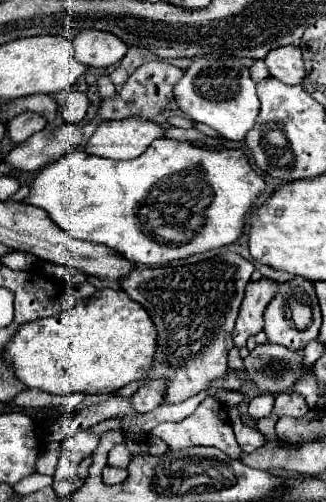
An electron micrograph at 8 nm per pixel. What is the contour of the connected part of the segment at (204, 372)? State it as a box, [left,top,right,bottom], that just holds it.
[119,248,255,404]

